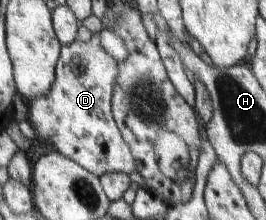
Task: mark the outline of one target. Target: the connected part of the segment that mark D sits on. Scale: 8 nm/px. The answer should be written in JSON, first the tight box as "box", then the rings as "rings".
{"box":[25,32,139,177],"rings":[[[96,32],[89,42],[64,45],[56,66],[56,79],[49,92],[25,100],[27,119],[36,136],[49,140],[63,156],[76,160],[98,177],[108,173],[139,172],[137,159],[112,113],[118,64],[101,44],[100,33]]]}

